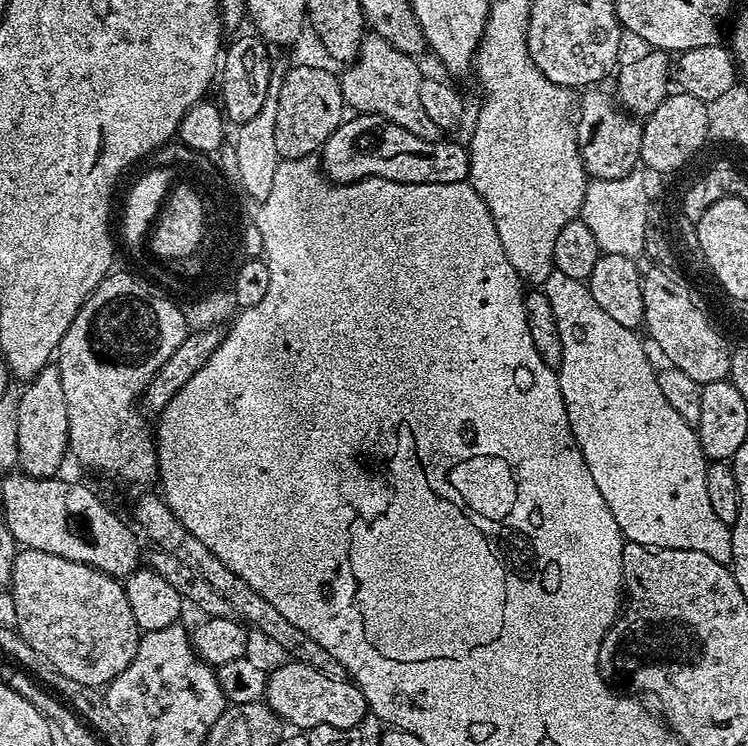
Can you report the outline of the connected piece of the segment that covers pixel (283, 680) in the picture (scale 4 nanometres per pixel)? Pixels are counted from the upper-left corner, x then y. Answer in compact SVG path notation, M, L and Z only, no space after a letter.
M283 662L268 672L268 681L264 691L264 700L278 714L285 725L296 730L307 730L314 726L346 726L360 728L364 716L369 715L368 703L362 694L359 683L351 679L342 682L318 674L311 666L295 662Z

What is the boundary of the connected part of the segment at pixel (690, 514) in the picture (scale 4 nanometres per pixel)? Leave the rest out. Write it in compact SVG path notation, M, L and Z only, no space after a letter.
M553 270L550 278L542 286L546 298L550 302L550 310L554 310L554 322L558 322L558 334L562 342L562 362L558 369L560 378L560 393L566 406L566 414L570 422L570 430L582 450L582 458L586 458L586 466L590 470L590 478L594 478L594 486L602 493L602 499L606 506L610 506L610 514L614 514L614 522L618 522L620 532L624 535L625 541L633 540L642 546L658 546L659 548L677 548L678 550L702 550L702 554L710 554L714 562L731 565L732 563L732 530L729 525L714 514L710 507L710 498L706 491L706 474L708 473L709 461L706 459L700 439L696 436L695 428L686 424L685 419L674 410L663 396L661 387L657 382L657 369L652 369L648 361L648 352L644 349L642 341L636 337L637 333L626 326L618 326L598 302L594 302L594 294L590 294L587 283L578 278L570 278L566 274Z

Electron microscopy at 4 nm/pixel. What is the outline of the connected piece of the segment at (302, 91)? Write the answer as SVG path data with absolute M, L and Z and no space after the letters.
M300 64L284 73L278 94L278 116L275 126L277 150L285 160L297 160L319 153L334 130L345 119L346 105L339 75L312 64Z

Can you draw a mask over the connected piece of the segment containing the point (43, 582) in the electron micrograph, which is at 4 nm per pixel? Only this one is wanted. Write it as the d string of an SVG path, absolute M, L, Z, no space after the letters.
M21 547L13 560L11 588L16 631L66 678L99 689L108 685L118 674L122 674L122 670L126 670L130 662L134 662L142 633L134 622L124 585L117 577L107 576L82 562L70 562L70 558L58 558L58 554L46 554L42 550Z

